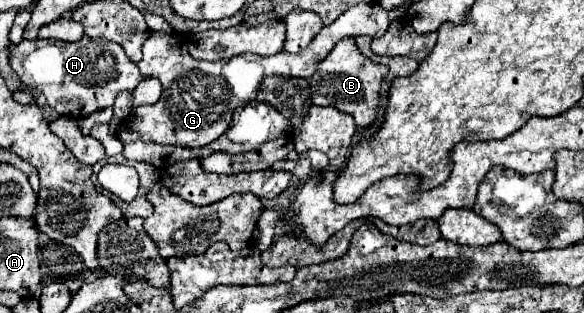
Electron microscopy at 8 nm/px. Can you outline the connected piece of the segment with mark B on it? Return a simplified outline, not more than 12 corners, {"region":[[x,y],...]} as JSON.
{"region":[[341,39],[311,77],[315,105],[373,123],[385,65]]}

